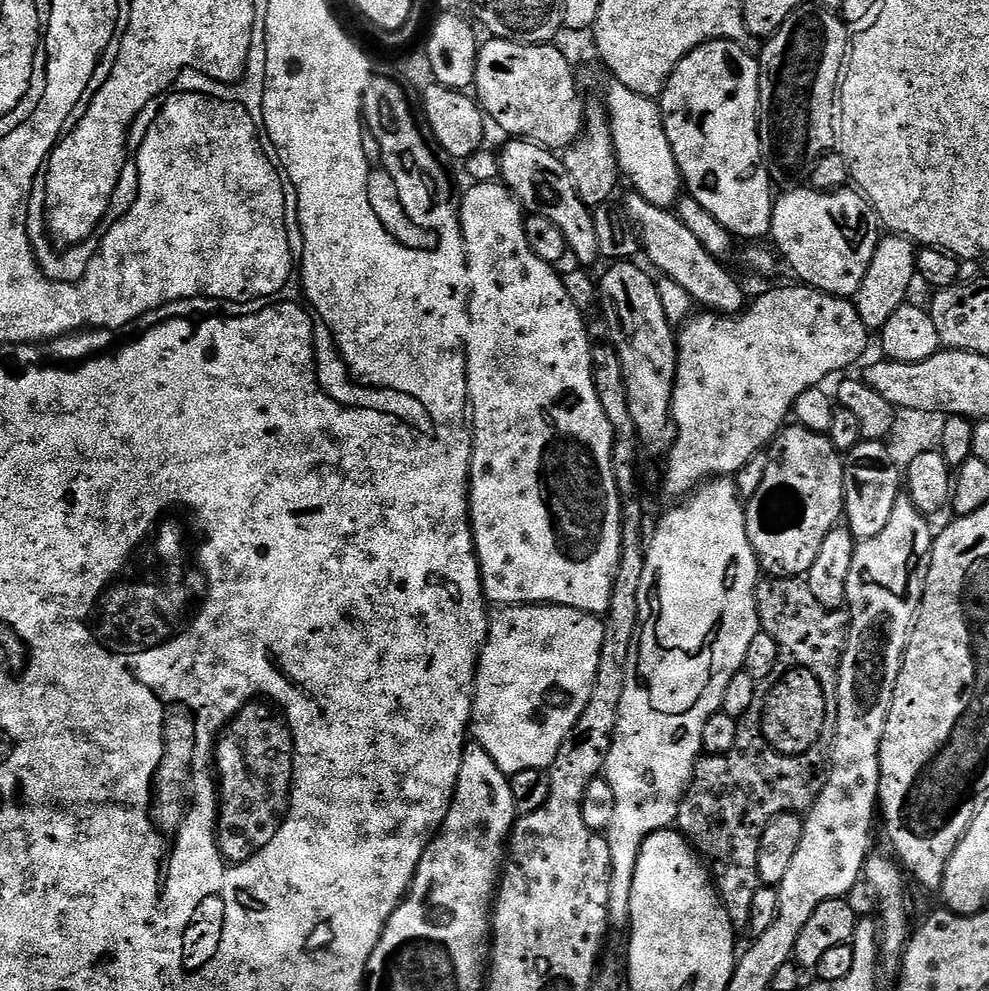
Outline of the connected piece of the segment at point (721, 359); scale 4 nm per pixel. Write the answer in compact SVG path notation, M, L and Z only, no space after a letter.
M795 286L796 288L772 288L764 292L756 301L749 303L739 314L721 314L711 310L701 311L701 316L693 315L679 329L678 366L676 367L676 381L674 382L674 394L672 395L672 422L674 425L674 439L670 444L668 456L668 469L664 472L664 488L675 498L684 498L696 491L705 480L709 478L732 478L746 466L754 454L765 451L776 439L778 433L785 427L798 394L806 390L823 385L827 376L856 364L864 356L868 348L868 336L870 330L862 322L855 303L851 299L842 296L832 296L829 292L819 292L817 288L807 286Z

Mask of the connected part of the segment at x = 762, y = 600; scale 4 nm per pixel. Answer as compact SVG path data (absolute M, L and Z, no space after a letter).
M768 576L757 582L756 609L761 629L775 636L780 647L778 666L814 666L828 680L840 681L840 660L850 627L847 611L827 608L810 594L807 579L794 576Z

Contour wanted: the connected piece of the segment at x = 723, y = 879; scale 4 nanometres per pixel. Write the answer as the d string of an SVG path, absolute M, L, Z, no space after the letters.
M762 686L757 687L750 710L740 720L736 748L726 756L704 754L696 761L678 817L679 831L688 837L692 847L701 857L716 863L716 891L737 930L747 929L754 894L762 887L758 874L762 830L783 812L807 813L824 789L820 780L804 780L806 776L798 772L796 760L792 762L766 750L764 736L758 734L758 722L762 720L758 718L759 694L762 694Z

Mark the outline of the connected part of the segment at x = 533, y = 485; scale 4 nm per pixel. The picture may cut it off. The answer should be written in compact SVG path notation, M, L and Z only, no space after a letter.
M493 182L491 184L473 183L472 189L468 193L460 196L460 238L462 247L466 250L466 258L468 259L468 282L467 289L470 291L468 297L468 323L469 331L464 346L464 353L468 359L466 366L466 374L468 375L468 407L470 409L470 431L472 433L472 475L468 481L468 511L472 522L472 541L476 543L476 557L480 563L480 581L484 587L484 595L487 603L492 606L511 606L513 604L561 604L567 608L577 608L583 612L593 614L604 614L608 611L608 603L610 602L610 594L614 586L614 578L616 571L620 565L620 551L622 550L622 530L624 529L624 502L620 499L620 491L618 490L618 482L616 481L616 458L614 455L614 447L612 448L612 420L602 410L602 402L598 402L598 394L594 390L594 378L592 377L592 340L590 339L590 328L582 317L581 309L576 307L574 302L570 302L570 294L566 294L566 286L564 285L561 273L555 267L546 262L542 262L542 258L538 258L538 254L534 254L534 250L530 250L530 246L526 243L526 230L524 229L525 209L519 200L513 196L512 191L505 188L503 183Z

